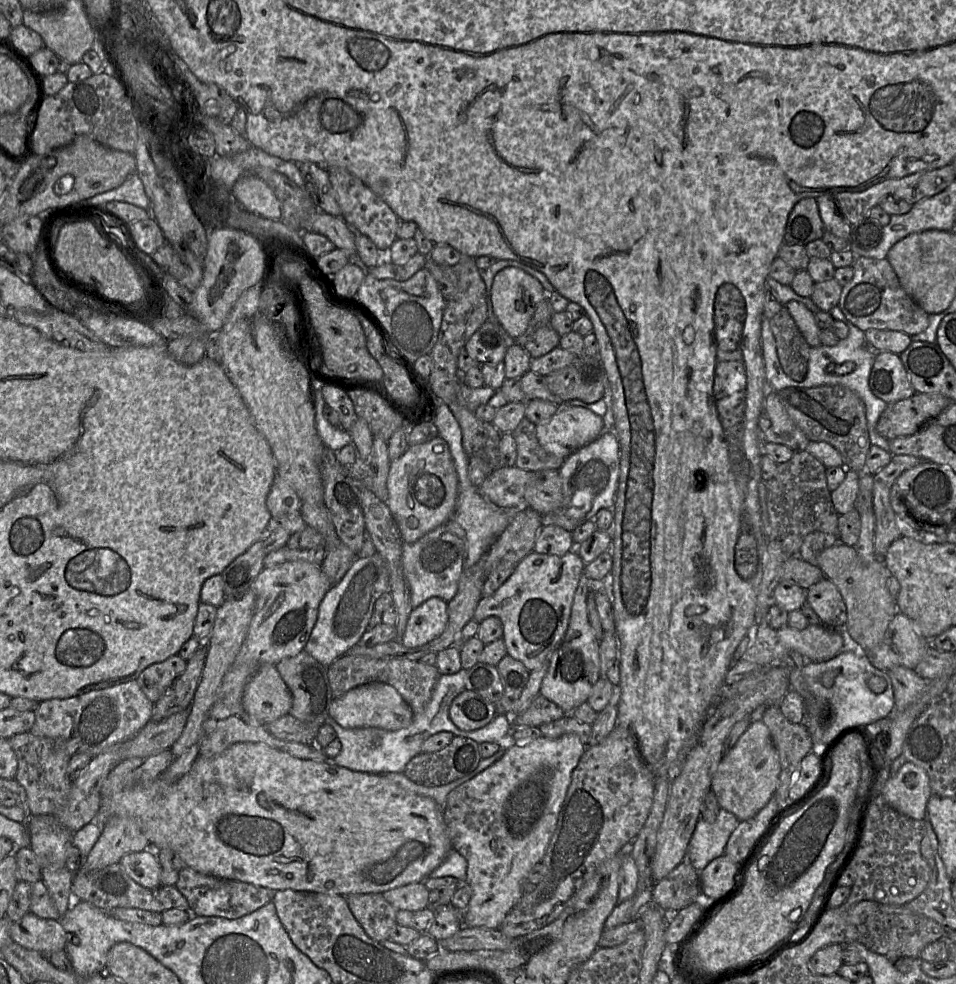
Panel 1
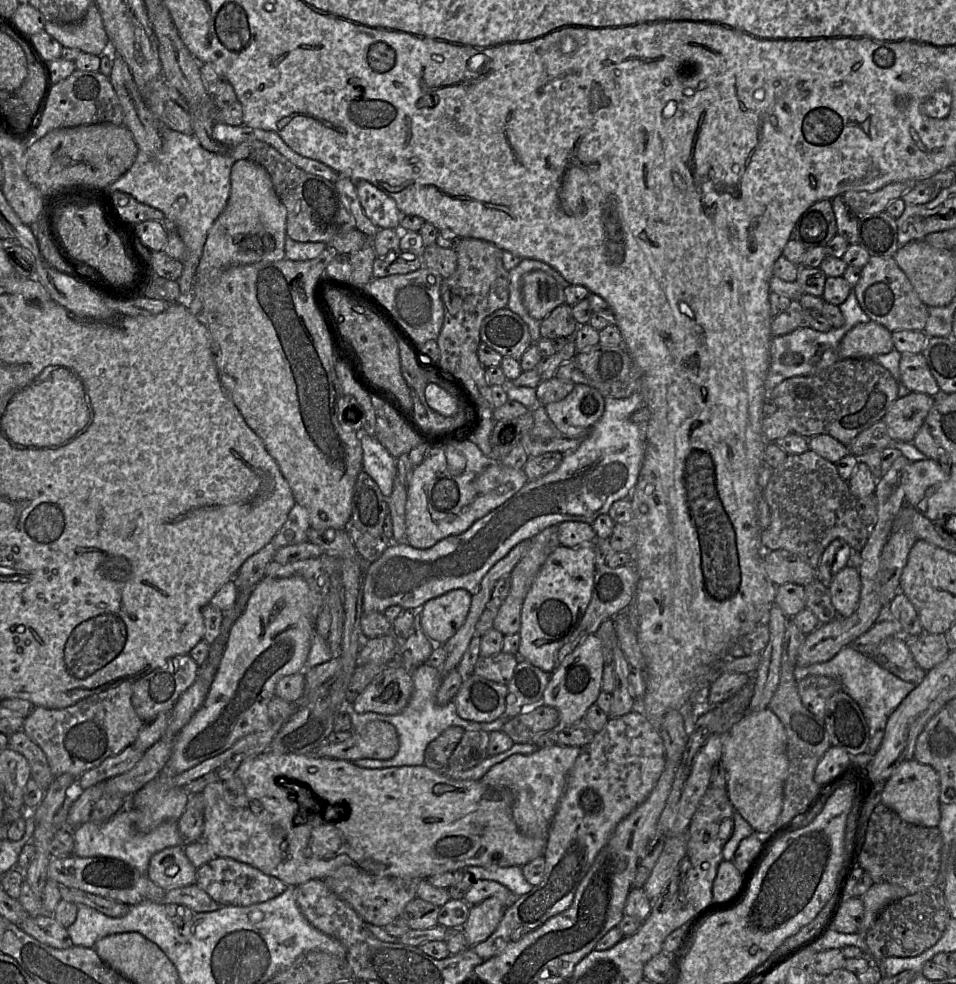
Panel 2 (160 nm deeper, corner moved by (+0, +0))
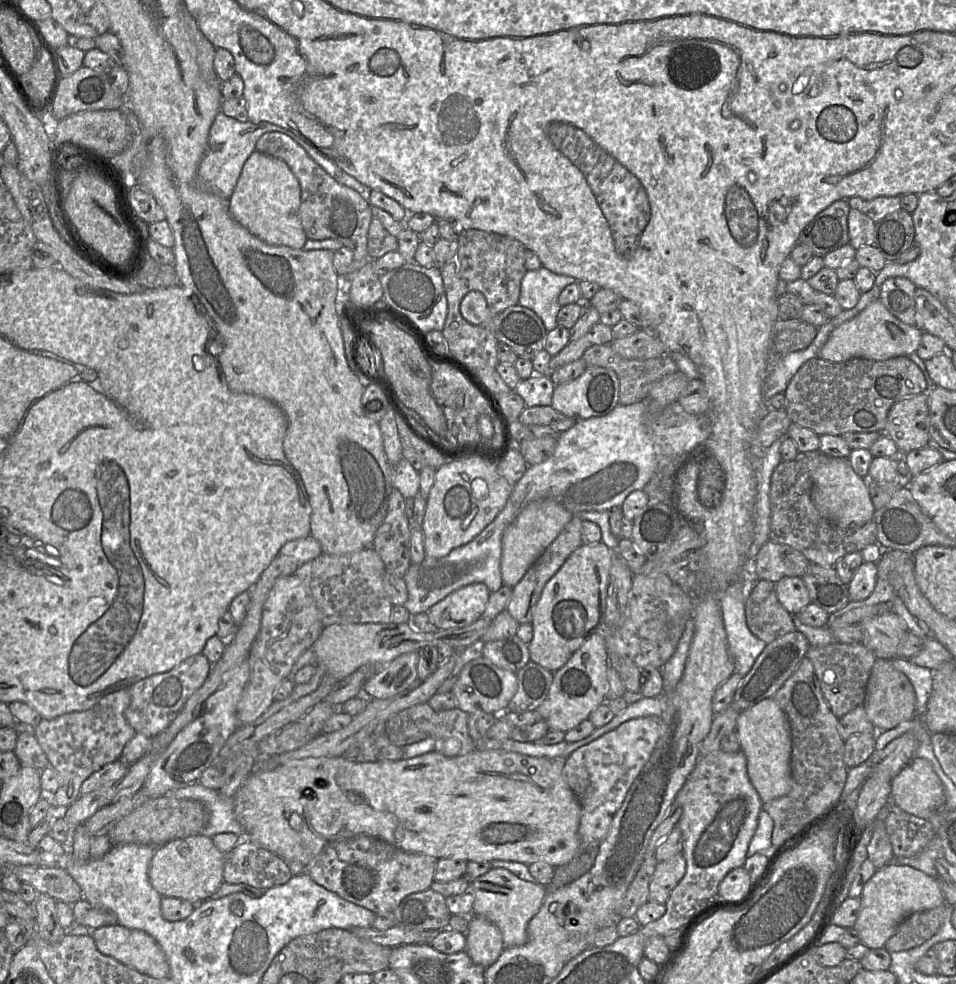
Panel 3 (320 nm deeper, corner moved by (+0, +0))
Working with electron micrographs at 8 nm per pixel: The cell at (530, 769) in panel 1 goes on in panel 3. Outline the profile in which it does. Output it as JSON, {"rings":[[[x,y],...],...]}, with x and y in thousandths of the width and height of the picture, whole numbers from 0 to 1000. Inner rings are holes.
{"rings":[[[493,930],[485,965],[493,976],[509,984],[522,974],[527,964],[526,951],[522,943],[506,932]]]}

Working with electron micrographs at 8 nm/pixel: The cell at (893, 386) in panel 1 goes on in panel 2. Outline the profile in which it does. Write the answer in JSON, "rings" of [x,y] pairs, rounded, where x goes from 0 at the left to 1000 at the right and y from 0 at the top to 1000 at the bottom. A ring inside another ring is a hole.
{"rings":[[[963,359],[944,360],[940,371],[940,388],[944,396],[981,402],[983,394],[975,382]]]}

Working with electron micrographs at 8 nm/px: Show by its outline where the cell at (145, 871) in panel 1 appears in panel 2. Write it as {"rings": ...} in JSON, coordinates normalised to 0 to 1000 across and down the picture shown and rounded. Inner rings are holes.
{"rings":[[[185,859],[158,871],[154,891],[166,901],[181,904],[203,899],[205,885],[194,868],[194,860]]]}

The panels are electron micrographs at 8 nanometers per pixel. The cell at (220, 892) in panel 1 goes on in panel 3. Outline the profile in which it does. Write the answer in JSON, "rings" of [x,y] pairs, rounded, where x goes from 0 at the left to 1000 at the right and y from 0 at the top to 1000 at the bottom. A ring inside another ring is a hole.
{"rings":[[[257,852],[235,867],[235,897],[257,898],[280,904],[298,898],[305,890],[308,889],[297,873]]]}

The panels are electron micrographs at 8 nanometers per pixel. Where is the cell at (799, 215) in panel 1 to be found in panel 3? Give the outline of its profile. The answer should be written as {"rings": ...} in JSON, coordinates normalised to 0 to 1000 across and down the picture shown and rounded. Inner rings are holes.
{"rings":[[[876,203],[857,215],[838,236],[835,247],[846,251],[851,259],[863,260],[888,247],[887,218],[889,209],[885,203]]]}

